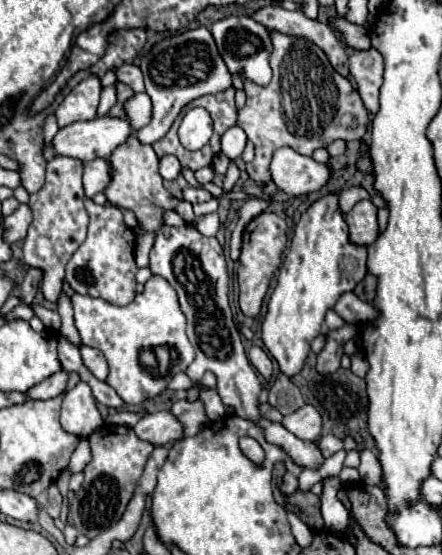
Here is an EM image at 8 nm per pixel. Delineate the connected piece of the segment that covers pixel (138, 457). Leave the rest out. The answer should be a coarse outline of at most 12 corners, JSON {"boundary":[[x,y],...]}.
{"boundary":[[124,425],[88,437],[68,511],[88,539],[122,517],[152,453]]}

